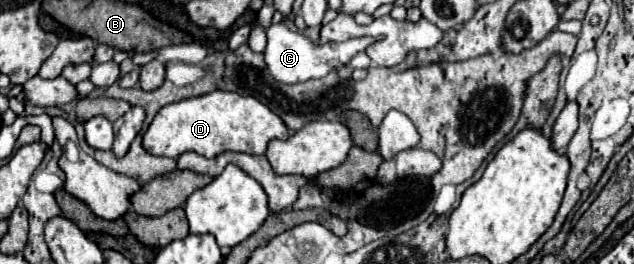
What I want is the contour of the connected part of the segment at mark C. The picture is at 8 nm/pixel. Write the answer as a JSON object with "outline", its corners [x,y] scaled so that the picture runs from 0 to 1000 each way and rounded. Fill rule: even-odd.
{"outline":[[[451,87],[426,95],[420,106],[421,170],[416,186],[416,231],[423,254],[423,277],[429,284],[432,307],[442,307],[448,322],[464,322],[476,314],[486,299],[505,299],[517,284],[524,261],[533,261],[546,246],[562,201],[574,193],[584,163],[590,163],[587,140],[562,140],[549,155],[521,155],[521,163],[502,163],[492,155],[486,133],[476,117],[457,110]]]}

